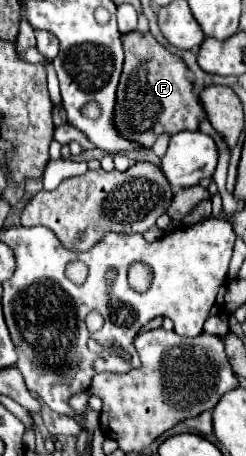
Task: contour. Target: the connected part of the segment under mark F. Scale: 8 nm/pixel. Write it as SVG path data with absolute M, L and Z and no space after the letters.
M124 34L122 46L126 60L116 92L116 126L122 128L124 136L152 148L162 132L176 134L180 130L198 130L198 120L204 118L204 110L192 94L192 82L186 78L186 64L160 46L152 34Z

